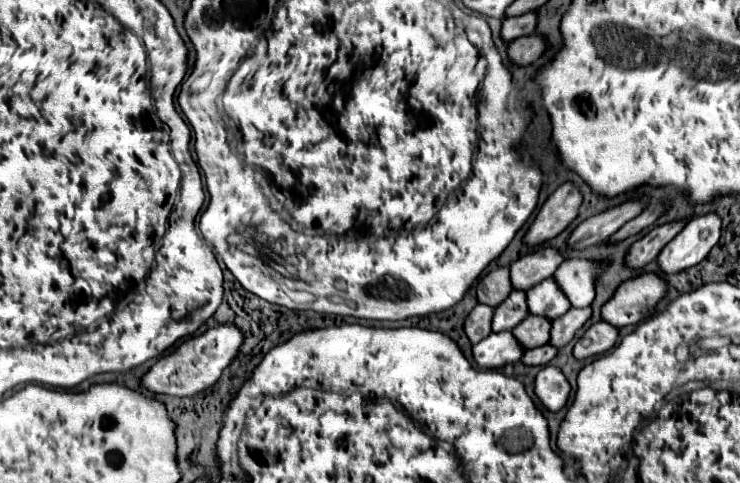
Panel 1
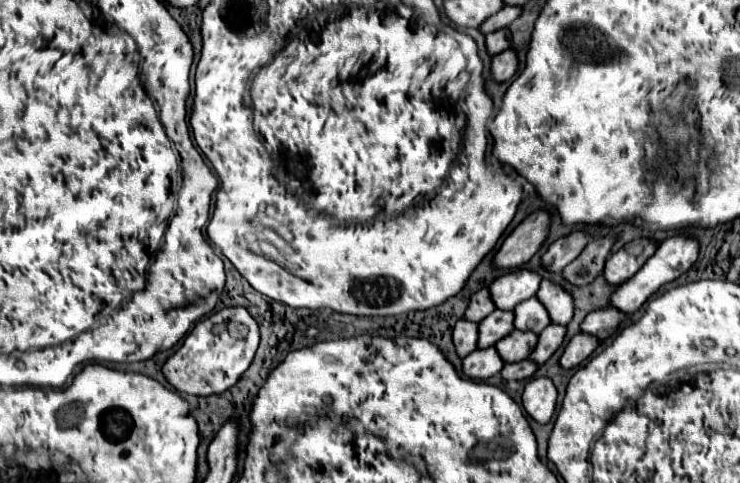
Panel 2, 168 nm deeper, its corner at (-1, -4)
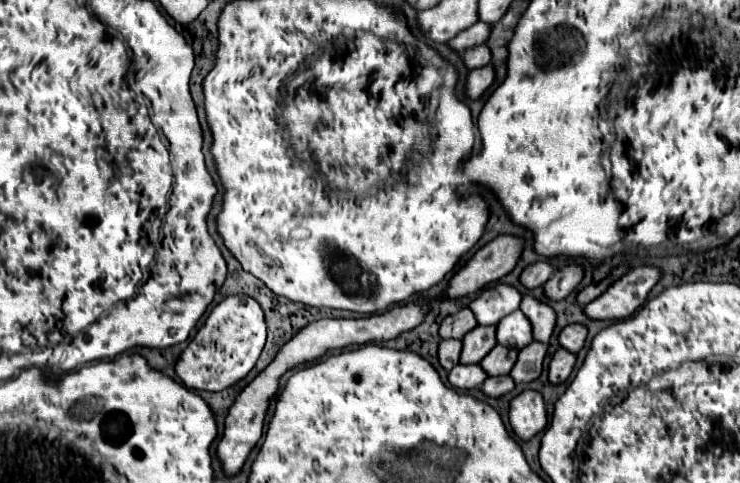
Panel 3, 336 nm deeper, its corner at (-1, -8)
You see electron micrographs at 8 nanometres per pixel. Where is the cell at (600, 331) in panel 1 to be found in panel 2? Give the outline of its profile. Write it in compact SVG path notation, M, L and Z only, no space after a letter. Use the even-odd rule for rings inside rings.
M575 334L569 344L565 346L565 352L559 360L561 368L569 370L579 366L583 360L587 360L587 356L597 348L597 340L593 340L593 336L583 336L583 334Z

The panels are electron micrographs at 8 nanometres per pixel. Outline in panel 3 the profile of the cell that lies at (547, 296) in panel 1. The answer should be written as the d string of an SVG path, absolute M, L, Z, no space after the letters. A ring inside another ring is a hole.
M521 310L505 316L505 320L497 324L497 340L499 344L517 350L533 342L533 326L529 324L529 318L525 318Z

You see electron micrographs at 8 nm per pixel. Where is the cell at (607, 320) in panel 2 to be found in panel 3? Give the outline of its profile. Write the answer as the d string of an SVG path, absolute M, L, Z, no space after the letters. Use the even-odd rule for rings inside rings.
M569 324L559 334L561 346L567 348L569 352L579 352L585 344L585 338L587 338L587 326L583 324Z

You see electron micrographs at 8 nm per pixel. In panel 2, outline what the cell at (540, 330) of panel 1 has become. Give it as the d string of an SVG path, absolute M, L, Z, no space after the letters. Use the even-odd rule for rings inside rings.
M509 332L505 338L501 338L495 348L497 348L497 354L501 356L501 360L505 364L511 364L511 362L521 362L529 356L529 352L535 348L537 344L537 336L533 332Z

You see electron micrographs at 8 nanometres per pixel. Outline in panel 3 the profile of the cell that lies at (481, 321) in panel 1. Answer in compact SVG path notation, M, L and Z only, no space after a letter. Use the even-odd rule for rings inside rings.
M441 340L439 344L439 362L445 370L451 370L459 364L461 356L461 340Z

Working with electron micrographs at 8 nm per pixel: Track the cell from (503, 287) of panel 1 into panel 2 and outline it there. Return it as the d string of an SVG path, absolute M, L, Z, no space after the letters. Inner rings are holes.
M481 288L477 290L471 300L469 300L469 308L465 310L465 320L471 320L471 322L481 322L485 316L489 316L493 312L493 302L489 300L489 292L487 288Z

